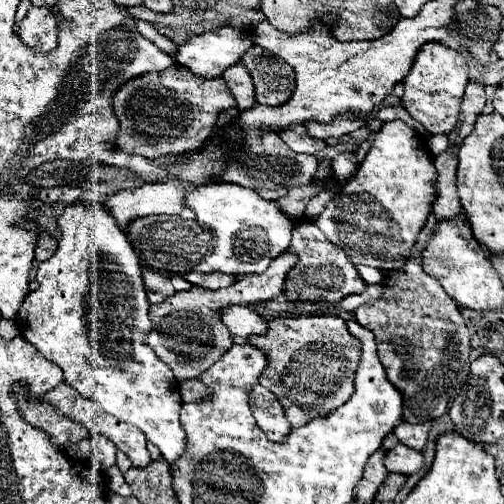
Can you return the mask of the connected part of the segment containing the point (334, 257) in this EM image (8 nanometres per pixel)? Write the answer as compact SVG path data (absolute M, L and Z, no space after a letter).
M304 221L294 229L290 251L298 253L300 257L298 265L288 273L288 279L284 285L284 293L290 301L310 299L310 301L326 301L334 305L346 295L364 291L366 283L362 281L358 269L346 259L344 253L338 251L336 245L332 245L326 239L326 235L314 225L314 221Z

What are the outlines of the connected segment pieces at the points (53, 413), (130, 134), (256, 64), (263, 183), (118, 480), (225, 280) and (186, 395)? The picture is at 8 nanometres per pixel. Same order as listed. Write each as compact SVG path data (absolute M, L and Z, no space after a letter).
M16 387L16 397L18 397L18 405L20 411L24 415L24 419L40 429L44 429L56 443L58 447L66 447L66 443L70 441L80 441L84 437L88 437L88 429L80 423L76 423L74 419L62 415L54 405L48 403L34 403L28 405L22 395L24 395L24 387Z
M170 65L162 73L146 73L142 77L136 77L134 81L126 81L114 95L114 113L120 121L120 133L118 133L118 147L124 153L142 155L146 159L158 159L168 153L182 155L190 153L202 147L202 143L214 133L218 113L224 109L236 107L234 97L226 89L226 83L222 77L216 79L202 79L196 77L190 69L182 65Z
M252 45L240 59L240 63L250 71L254 87L256 87L256 101L262 105L282 105L292 97L294 91L294 69L280 57L276 57L274 53Z
M274 133L266 135L248 135L246 153L240 153L236 161L230 161L228 171L222 175L226 183L238 183L242 187L254 189L266 201L282 199L290 189L308 185L316 173L318 159L314 155L298 155L288 149L288 145Z
M116 465L110 467L110 469L106 471L106 475L108 475L108 485L110 485L110 491L112 491L112 493L116 493L116 495L120 495L120 497L132 497L132 489L130 489L130 485L126 483L124 475L120 473L120 469L118 469Z
M186 273L184 275L186 281L190 281L192 285L198 285L198 287L206 287L206 289L222 289L222 287L230 287L234 285L236 277L234 275L228 275L228 273Z
M190 379L190 381L180 383L180 395L182 395L182 401L202 401L210 393L208 393L208 389L200 381Z

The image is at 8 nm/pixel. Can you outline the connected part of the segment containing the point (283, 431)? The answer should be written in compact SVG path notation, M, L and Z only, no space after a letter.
M254 385L252 393L250 393L250 409L260 425L260 429L266 433L266 437L270 441L284 441L290 433L290 425L284 417L284 409L278 403L278 399L274 397L274 393L270 393L268 389L262 389L260 385Z

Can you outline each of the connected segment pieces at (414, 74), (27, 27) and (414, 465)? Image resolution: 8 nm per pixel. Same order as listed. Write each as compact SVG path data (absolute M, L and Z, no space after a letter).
M430 41L430 43L422 45L422 49L418 51L418 55L414 59L410 73L404 79L402 105L432 135L450 133L456 125L456 119L458 119L460 101L462 101L466 83L468 83L466 59L458 51L448 49L442 43Z
M32 7L22 25L20 25L20 41L38 47L42 51L50 51L56 45L56 17L50 7Z
M398 443L386 455L386 467L392 473L412 475L412 473L420 471L422 465L424 465L424 455L412 447L408 447L408 445L402 445L402 443Z

